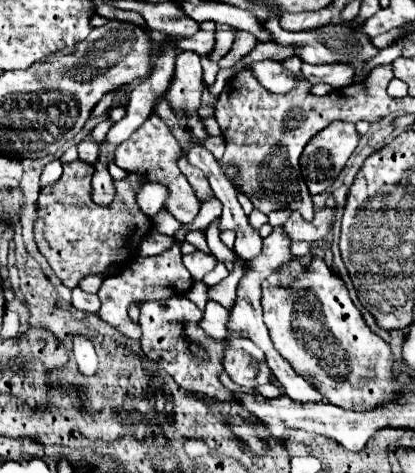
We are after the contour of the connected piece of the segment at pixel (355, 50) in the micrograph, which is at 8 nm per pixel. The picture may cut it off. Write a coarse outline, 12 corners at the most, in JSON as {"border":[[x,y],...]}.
{"border":[[279,17],[265,23],[277,45],[295,47],[303,63],[351,63],[363,61],[377,55],[363,31],[329,23],[289,33]]}

